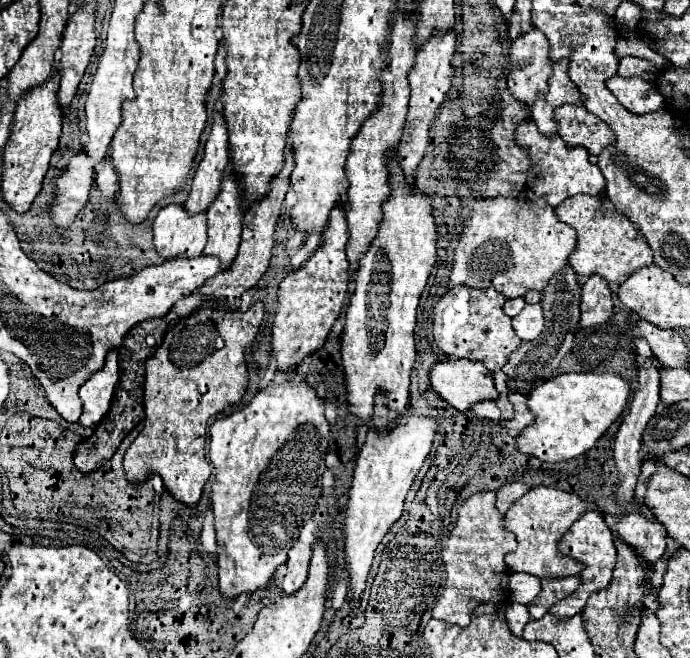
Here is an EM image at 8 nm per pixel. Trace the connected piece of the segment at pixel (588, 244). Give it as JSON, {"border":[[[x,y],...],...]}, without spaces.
{"border":[[[574,195],[572,199],[566,199],[556,207],[556,215],[578,231],[576,251],[568,259],[578,275],[600,275],[608,283],[620,285],[640,267],[648,267],[654,263],[652,249],[648,247],[644,235],[640,235],[640,231],[628,217],[618,213],[616,207],[612,207],[612,201],[608,197]]]}

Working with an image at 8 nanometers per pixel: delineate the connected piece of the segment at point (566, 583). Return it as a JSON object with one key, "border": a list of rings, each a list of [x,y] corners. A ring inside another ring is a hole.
{"border":[[[578,575],[574,577],[562,577],[562,579],[544,579],[542,581],[542,591],[538,593],[538,597],[528,605],[530,609],[530,617],[532,619],[540,619],[546,615],[546,611],[558,603],[560,599],[572,595],[572,591],[576,591],[580,587],[582,579]]]}

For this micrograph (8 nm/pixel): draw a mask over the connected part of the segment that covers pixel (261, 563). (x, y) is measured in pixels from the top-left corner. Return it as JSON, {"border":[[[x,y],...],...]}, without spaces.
{"border":[[[294,373],[284,383],[270,383],[268,387],[260,389],[248,405],[230,413],[228,417],[216,419],[210,425],[210,453],[208,455],[210,455],[210,461],[216,469],[216,479],[214,479],[212,491],[210,491],[210,503],[214,507],[214,517],[216,517],[214,527],[216,527],[216,539],[218,539],[218,583],[220,583],[220,591],[224,597],[238,597],[242,593],[254,593],[256,589],[264,587],[268,583],[268,579],[274,575],[274,571],[286,561],[286,553],[292,547],[292,543],[298,541],[298,535],[300,535],[304,521],[312,517],[316,503],[318,503],[318,497],[322,495],[320,485],[322,485],[322,473],[326,471],[324,459],[328,453],[328,435],[330,435],[330,425],[324,417],[324,407],[326,407],[326,401],[318,395],[318,391],[306,379],[296,381],[296,373]]]}

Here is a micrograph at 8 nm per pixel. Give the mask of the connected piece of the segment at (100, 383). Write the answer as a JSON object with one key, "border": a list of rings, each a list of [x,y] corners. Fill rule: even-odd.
{"border":[[[112,349],[106,355],[104,367],[96,371],[78,391],[84,405],[80,415],[80,423],[84,427],[96,425],[106,415],[116,385],[118,385],[118,349]]]}

